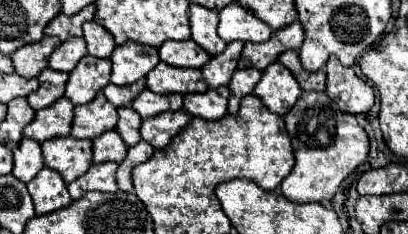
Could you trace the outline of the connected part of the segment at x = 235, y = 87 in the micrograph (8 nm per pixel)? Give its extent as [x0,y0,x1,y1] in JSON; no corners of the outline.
[228,69,260,115]

